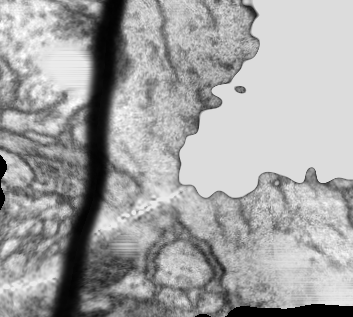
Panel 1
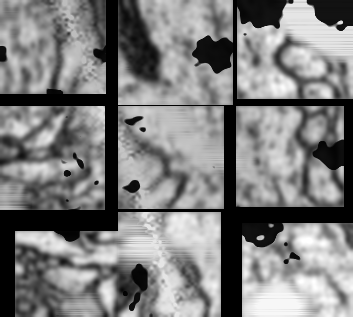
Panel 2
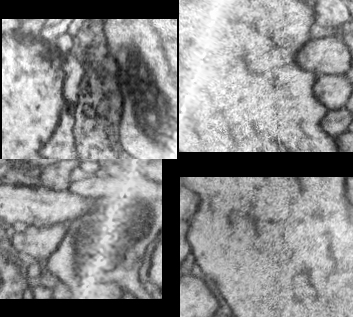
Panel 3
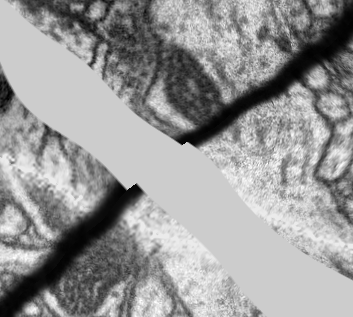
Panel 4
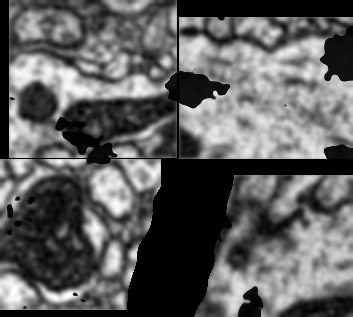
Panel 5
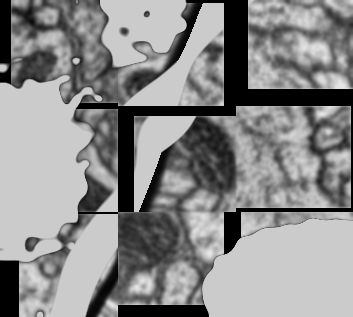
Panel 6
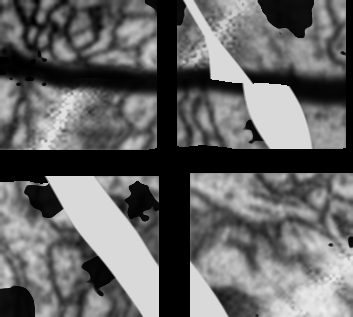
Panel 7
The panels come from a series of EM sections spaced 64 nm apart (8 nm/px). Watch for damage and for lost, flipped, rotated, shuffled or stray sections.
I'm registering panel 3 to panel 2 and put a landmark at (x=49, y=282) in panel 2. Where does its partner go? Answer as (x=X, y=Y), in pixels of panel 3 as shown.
(x=15, y=252)

